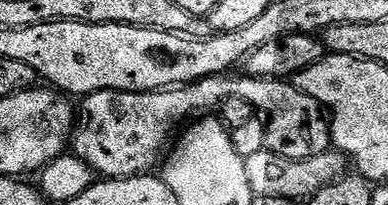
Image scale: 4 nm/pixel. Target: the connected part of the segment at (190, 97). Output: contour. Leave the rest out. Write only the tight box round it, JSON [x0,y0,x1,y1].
[71,76,331,180]

